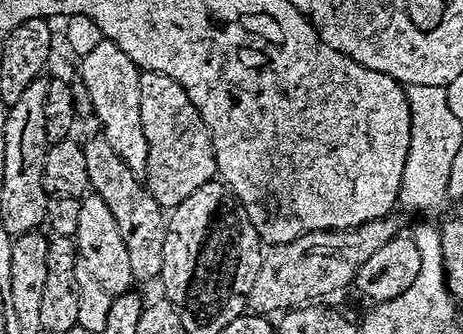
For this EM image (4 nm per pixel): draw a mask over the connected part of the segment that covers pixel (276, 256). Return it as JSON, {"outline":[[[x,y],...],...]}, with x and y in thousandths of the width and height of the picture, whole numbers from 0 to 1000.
{"outline":[[[840,644],[762,686],[698,686],[626,716],[626,728],[585,737],[570,760],[566,799],[557,799],[549,859],[540,859],[533,922],[555,943],[603,943],[624,925],[650,925],[657,913],[708,895],[700,889],[749,853],[754,862],[767,844],[773,799],[864,695],[862,656],[855,644]]]}

